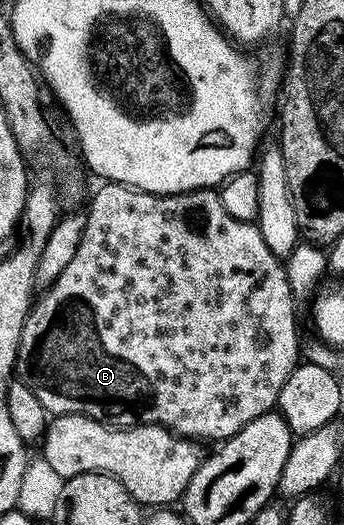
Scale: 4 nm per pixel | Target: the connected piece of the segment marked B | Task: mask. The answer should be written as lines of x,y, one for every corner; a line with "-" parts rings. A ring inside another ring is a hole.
106,182
101,186
103,188
90,200
90,212
88,211
88,215
86,216
86,228
82,232
80,250
76,250
76,255
72,258
72,262
68,262
68,266
64,266
64,274
60,274
60,278
56,278
54,285
45,289
37,297
37,300
31,307
30,313
26,316
26,325
22,331
20,346
18,347
18,362
16,365
17,379
26,384
28,390
32,390
32,394
36,394
36,398
40,398
40,402
46,408
47,413
53,414
54,416
67,416
67,414
87,416
88,418
100,420
103,424
109,424
115,428
135,428
138,424
159,424
161,428
168,428
171,432
176,432
179,436
185,436
195,442
203,442
202,440
223,442
229,440
242,427
247,426
253,419
260,418
261,415
271,411
277,405
278,399
280,398
280,390
284,390
284,384
288,382
288,378
300,363
300,346
298,350
298,316
294,313
296,301
290,289
288,278
286,277
283,261
276,254
272,254
272,250
268,250
268,246
264,242
264,234
260,234
257,223
248,220
237,220
236,218
232,218
232,214
228,214
228,210
224,210
222,197
217,191
209,188
200,188
196,192
181,192
175,196
157,196
151,192
142,192
139,188
131,188
129,184

